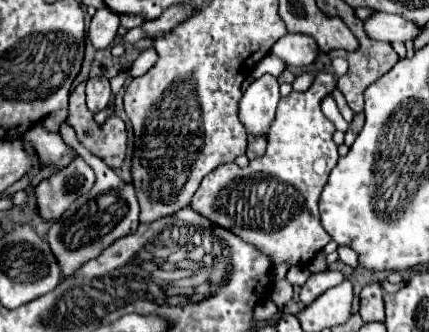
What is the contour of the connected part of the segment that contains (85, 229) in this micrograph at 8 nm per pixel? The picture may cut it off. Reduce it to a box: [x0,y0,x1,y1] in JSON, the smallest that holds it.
[48,122,138,276]

